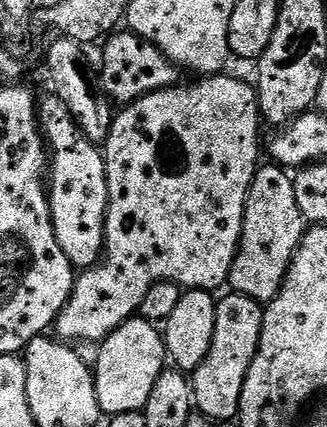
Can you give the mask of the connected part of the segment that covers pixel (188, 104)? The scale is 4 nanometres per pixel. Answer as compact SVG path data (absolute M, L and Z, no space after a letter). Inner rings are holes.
M207 75L196 85L183 85L162 89L156 93L145 95L137 99L132 105L120 108L115 115L115 122L109 131L105 142L105 160L107 162L107 222L105 223L105 239L103 240L103 255L99 262L91 269L84 269L76 276L75 286L67 306L59 314L59 318L53 326L53 333L56 338L67 343L82 343L91 340L101 343L121 323L125 323L138 314L141 307L141 299L145 299L149 289L155 283L172 281L182 285L184 290L205 289L216 291L222 285L228 284L233 267L233 259L239 250L239 240L243 230L243 216L245 215L245 203L249 195L249 187L255 178L255 170L260 164L259 161L259 94L256 86L247 81L238 81L235 77L228 75Z

